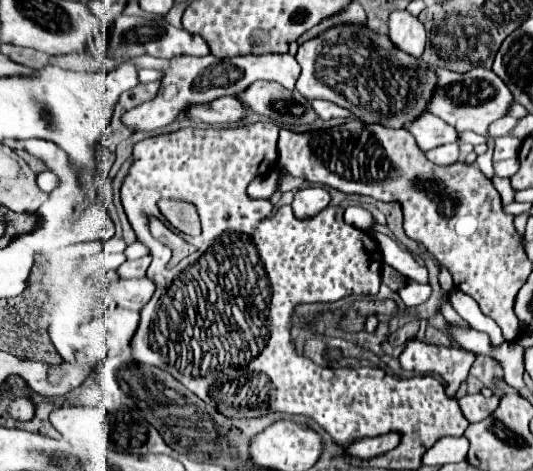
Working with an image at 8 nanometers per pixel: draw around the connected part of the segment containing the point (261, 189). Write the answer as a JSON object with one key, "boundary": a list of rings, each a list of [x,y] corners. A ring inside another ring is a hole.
{"boundary":[[[277,170],[271,172],[267,178],[255,180],[253,186],[249,186],[249,194],[253,198],[271,198],[271,194],[275,192],[275,182],[277,182]]]}

